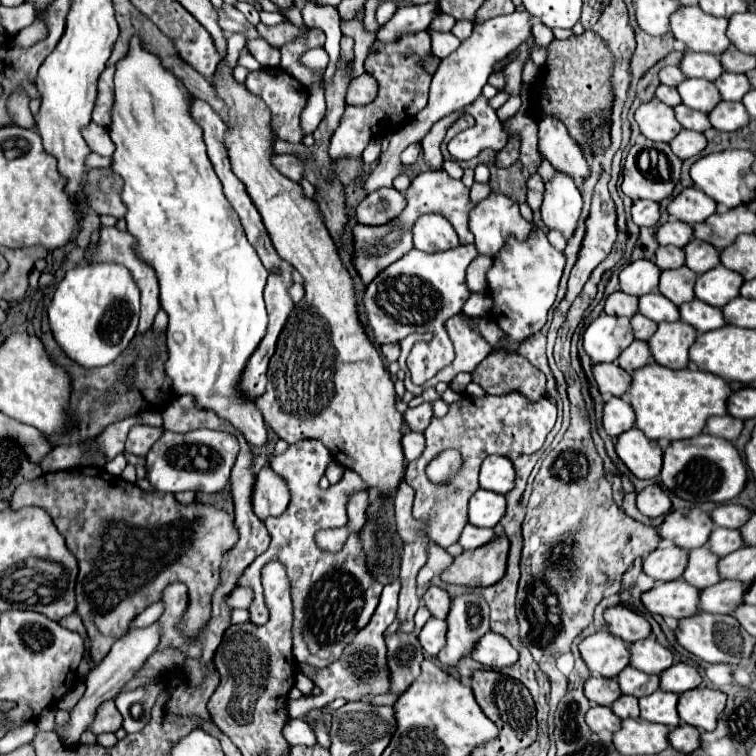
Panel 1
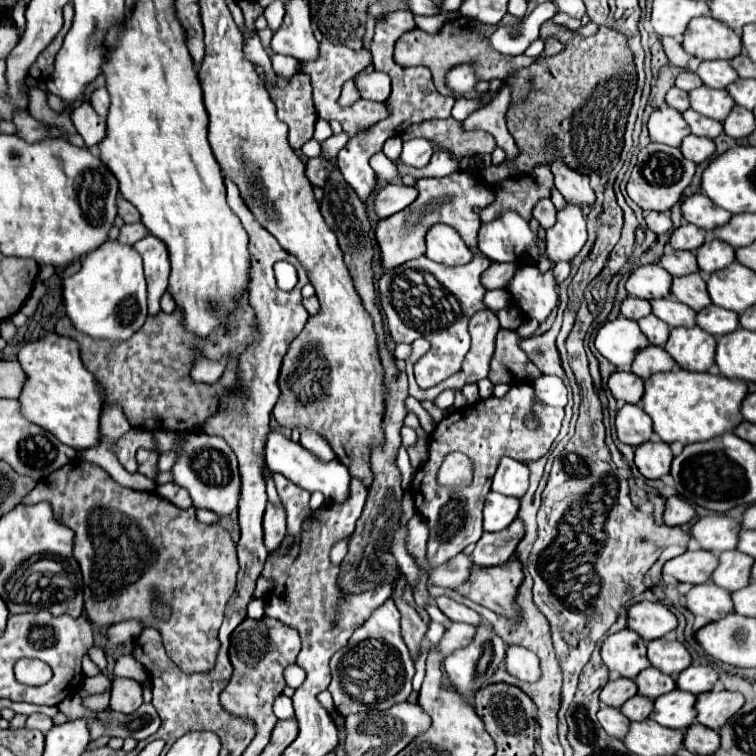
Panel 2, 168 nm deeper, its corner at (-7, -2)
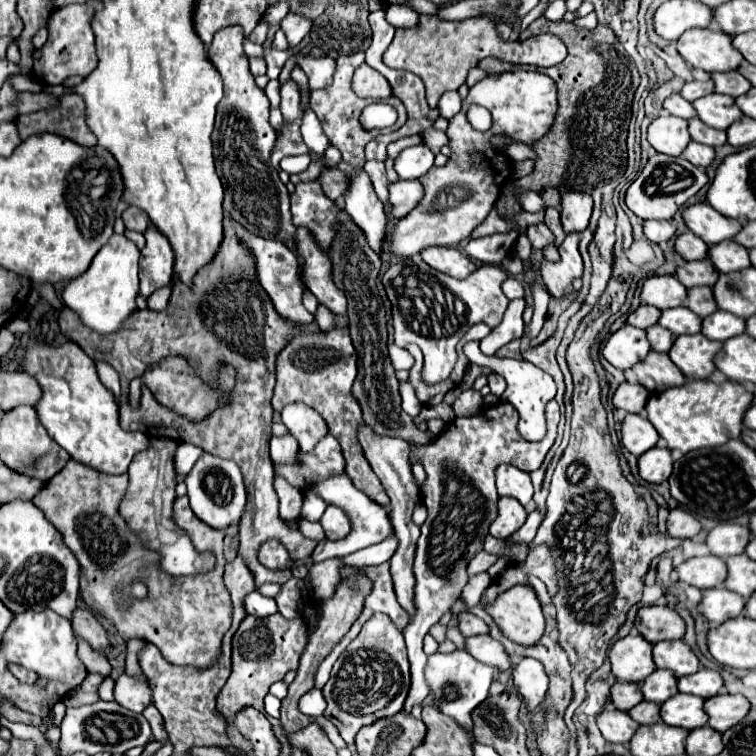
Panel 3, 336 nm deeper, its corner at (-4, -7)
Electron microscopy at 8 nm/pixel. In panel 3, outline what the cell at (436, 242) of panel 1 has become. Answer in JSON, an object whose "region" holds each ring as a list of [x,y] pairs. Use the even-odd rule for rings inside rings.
{"region":[[[437,245],[425,247],[421,251],[421,259],[429,267],[433,267],[441,273],[447,273],[451,277],[457,277],[457,279],[465,279],[467,275],[471,275],[477,269],[477,265],[463,251],[451,249],[451,247],[437,247]]]}

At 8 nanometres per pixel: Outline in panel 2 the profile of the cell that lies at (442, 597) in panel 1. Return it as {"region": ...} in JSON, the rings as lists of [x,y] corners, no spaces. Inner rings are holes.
{"region":[[[446,596],[436,598],[436,604],[452,622],[466,622],[466,624],[472,624],[472,626],[478,626],[480,622],[484,622],[478,612],[474,612],[472,608],[468,608],[464,604],[458,604],[458,602],[454,602]]]}

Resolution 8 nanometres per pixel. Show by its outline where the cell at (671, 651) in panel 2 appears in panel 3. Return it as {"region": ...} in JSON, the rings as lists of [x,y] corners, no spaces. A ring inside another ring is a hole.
{"region":[[[681,639],[655,643],[653,645],[653,661],[659,669],[669,669],[677,677],[695,673],[699,669],[699,659],[689,649],[689,645],[685,645]]]}

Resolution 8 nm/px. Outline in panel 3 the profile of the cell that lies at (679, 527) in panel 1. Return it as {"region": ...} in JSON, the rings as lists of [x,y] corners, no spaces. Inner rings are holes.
{"region":[[[719,523],[709,531],[705,543],[713,555],[727,559],[731,555],[743,553],[749,539],[751,539],[751,531],[747,527],[735,523]]]}

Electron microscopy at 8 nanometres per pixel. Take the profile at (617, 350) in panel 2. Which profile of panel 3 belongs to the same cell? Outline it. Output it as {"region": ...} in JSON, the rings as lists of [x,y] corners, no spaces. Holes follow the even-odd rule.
{"region":[[[625,323],[619,331],[615,331],[603,347],[603,357],[617,369],[625,371],[641,361],[649,353],[649,341],[645,331],[635,329],[633,325]]]}

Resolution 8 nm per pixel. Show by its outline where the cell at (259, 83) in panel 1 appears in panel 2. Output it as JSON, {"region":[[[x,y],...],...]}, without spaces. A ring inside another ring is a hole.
{"region":[[[298,72],[290,82],[278,78],[276,86],[266,84],[266,88],[278,108],[278,118],[288,126],[290,148],[298,150],[312,138],[318,118],[312,102],[312,86],[308,74]]]}

